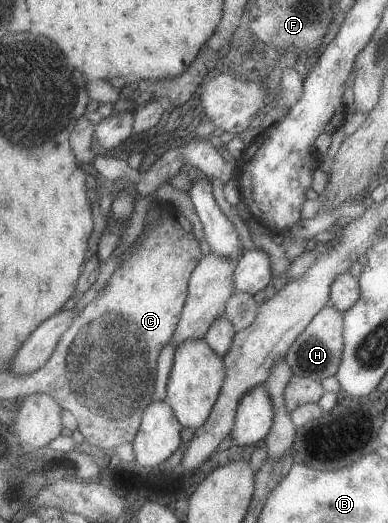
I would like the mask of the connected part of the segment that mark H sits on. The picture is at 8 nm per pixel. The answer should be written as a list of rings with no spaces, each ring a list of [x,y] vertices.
[[[334,306],[323,307],[312,319],[310,325],[295,339],[285,356],[293,375],[319,381],[335,375],[341,364],[344,347],[344,313]]]

